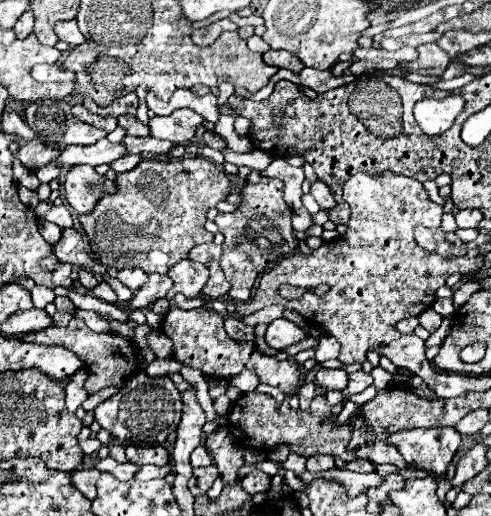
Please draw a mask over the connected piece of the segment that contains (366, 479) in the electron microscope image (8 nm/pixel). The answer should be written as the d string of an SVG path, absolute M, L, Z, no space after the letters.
M332 468L332 470L324 470L320 474L310 474L310 472L304 472L302 476L304 482L312 482L316 478L324 478L324 480L330 480L330 482L338 482L346 488L346 494L350 498L356 498L358 494L366 492L368 488L372 486L380 486L380 482L384 480L384 476L380 476L378 472L374 474L354 474L350 470L342 470L342 468Z

